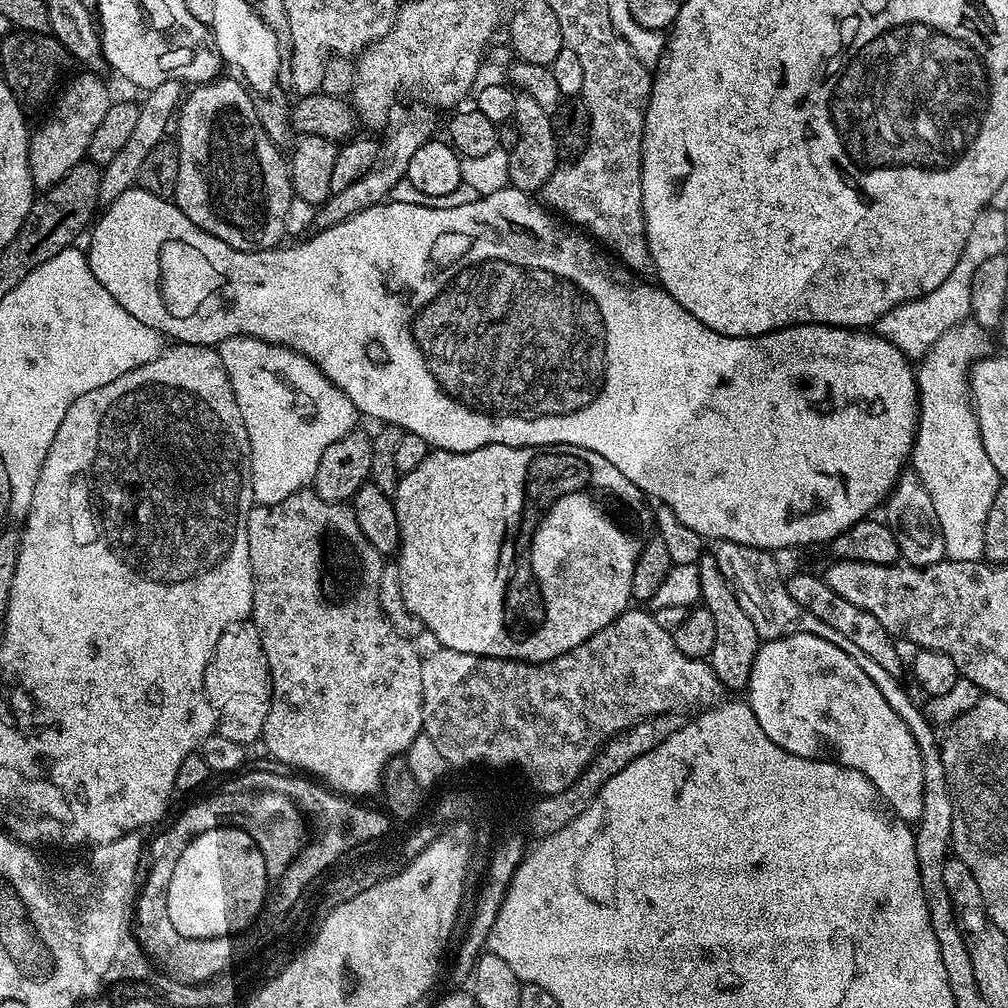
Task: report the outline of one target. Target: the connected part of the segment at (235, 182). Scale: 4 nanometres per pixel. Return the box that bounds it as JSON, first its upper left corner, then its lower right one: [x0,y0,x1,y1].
[174,78,294,252]

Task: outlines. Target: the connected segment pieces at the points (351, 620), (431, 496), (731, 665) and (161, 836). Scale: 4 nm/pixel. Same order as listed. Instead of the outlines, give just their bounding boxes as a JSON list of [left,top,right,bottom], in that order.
[[248,490,424,798],[394,444,654,662],[698,555,762,689],[134,790,306,963]]

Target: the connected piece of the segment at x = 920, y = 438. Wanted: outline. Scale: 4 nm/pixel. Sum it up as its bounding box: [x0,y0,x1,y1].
[910,322,1002,562]

